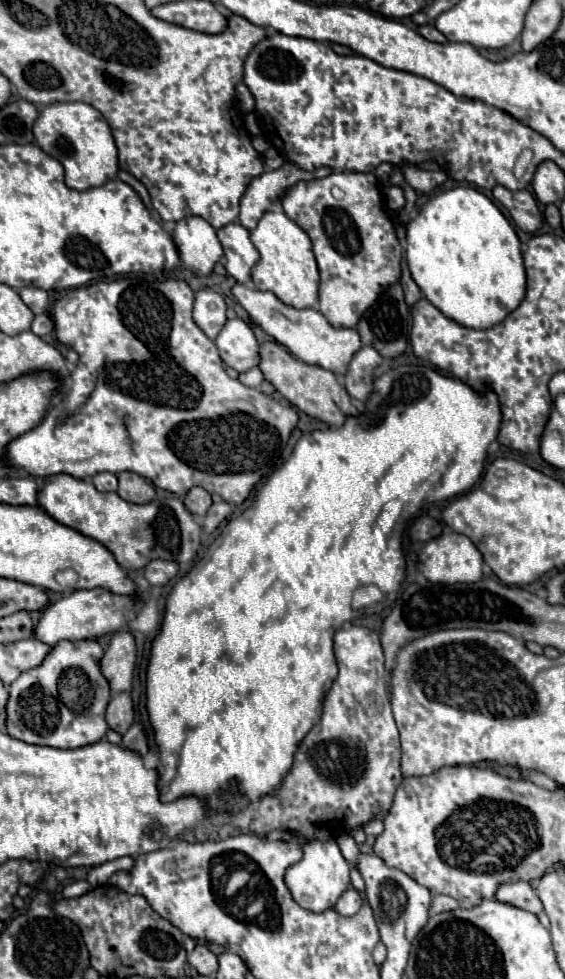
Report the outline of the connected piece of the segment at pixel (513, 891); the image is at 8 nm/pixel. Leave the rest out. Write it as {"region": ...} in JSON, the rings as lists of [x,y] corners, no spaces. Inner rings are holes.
{"region":[[[514,882],[514,884],[502,884],[494,896],[498,902],[528,910],[532,914],[542,912],[542,902],[536,894],[536,890],[528,882]]]}

